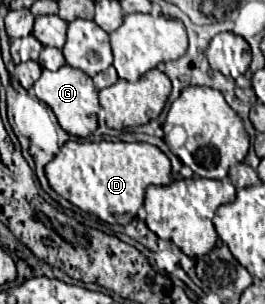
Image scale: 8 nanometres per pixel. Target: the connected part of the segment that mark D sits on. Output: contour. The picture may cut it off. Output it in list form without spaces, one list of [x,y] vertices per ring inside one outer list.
[[[66,142],[46,164],[50,188],[84,212],[98,216],[108,224],[128,224],[136,218],[150,184],[166,186],[170,182],[170,160],[166,154],[144,142]]]

